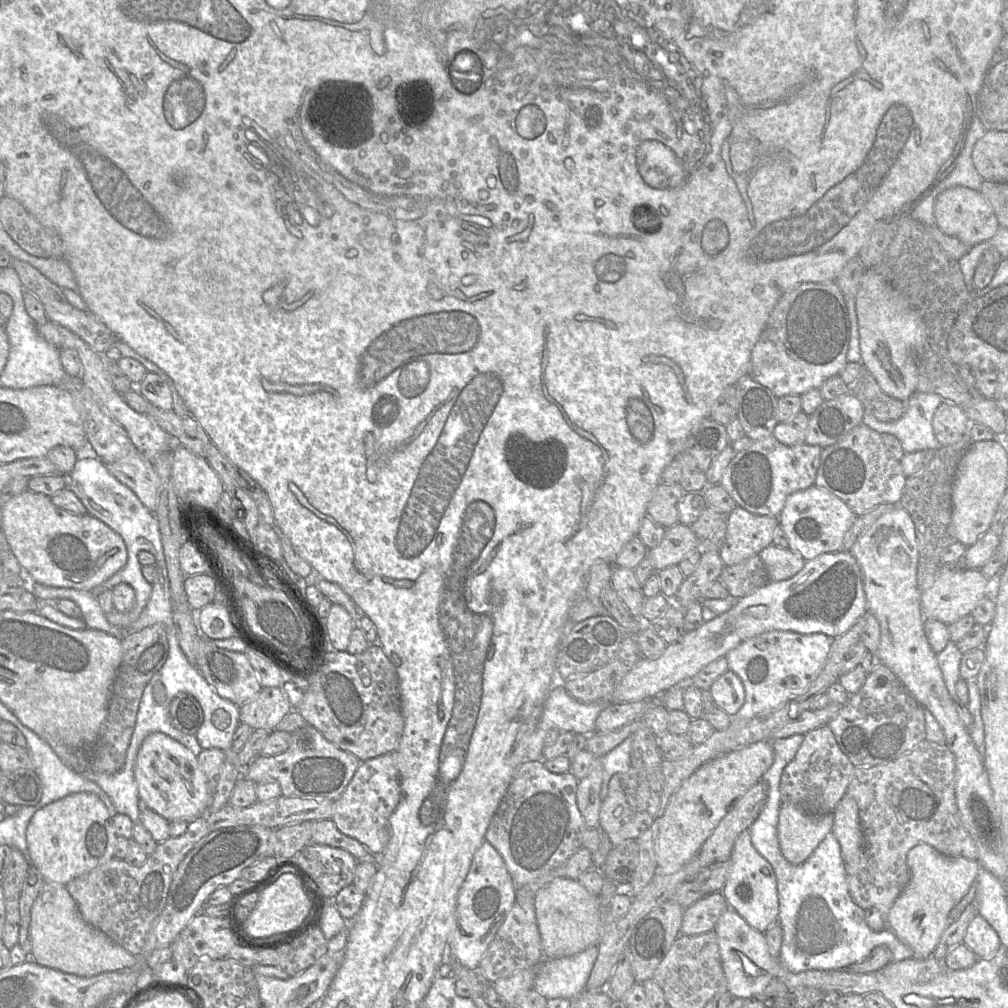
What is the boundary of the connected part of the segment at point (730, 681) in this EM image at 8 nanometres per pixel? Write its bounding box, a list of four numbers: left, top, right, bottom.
[710,670,745,717]

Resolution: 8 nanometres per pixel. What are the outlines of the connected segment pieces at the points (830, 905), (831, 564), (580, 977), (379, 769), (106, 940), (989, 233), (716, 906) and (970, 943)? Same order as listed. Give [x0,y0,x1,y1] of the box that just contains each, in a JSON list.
[[748,734,913,973],[611,551,867,704],[533,945,598,1000],[332,752,401,857],[30,881,139,977],[934,186,1000,247],[681,891,728,936],[963,914,1003,959]]

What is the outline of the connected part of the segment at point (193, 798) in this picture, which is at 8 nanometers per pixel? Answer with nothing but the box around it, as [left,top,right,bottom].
[134,732,207,822]

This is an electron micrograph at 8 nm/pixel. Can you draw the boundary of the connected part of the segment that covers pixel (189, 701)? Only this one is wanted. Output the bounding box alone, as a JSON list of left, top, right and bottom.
[169,693,203,735]

